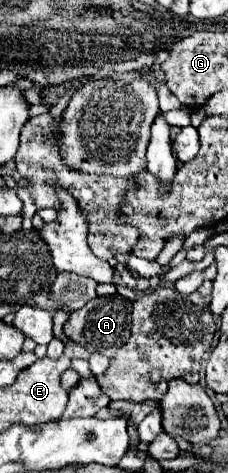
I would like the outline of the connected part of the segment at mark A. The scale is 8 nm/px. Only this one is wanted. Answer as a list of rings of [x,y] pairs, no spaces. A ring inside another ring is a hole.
[[[108,295],[108,297],[94,297],[82,309],[72,311],[68,321],[64,323],[64,333],[68,339],[84,345],[90,353],[102,353],[106,357],[114,357],[116,351],[130,339],[130,319],[132,303],[124,297]]]

